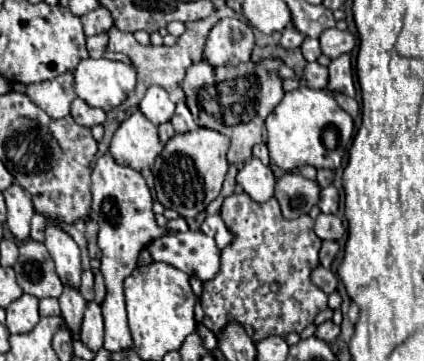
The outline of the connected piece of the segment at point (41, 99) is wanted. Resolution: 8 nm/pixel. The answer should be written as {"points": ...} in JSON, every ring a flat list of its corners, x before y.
{"points":[[63,73,55,79,37,85,27,85,25,93,37,107,41,107,53,119,69,115,71,101,77,97,73,89,73,73]]}

